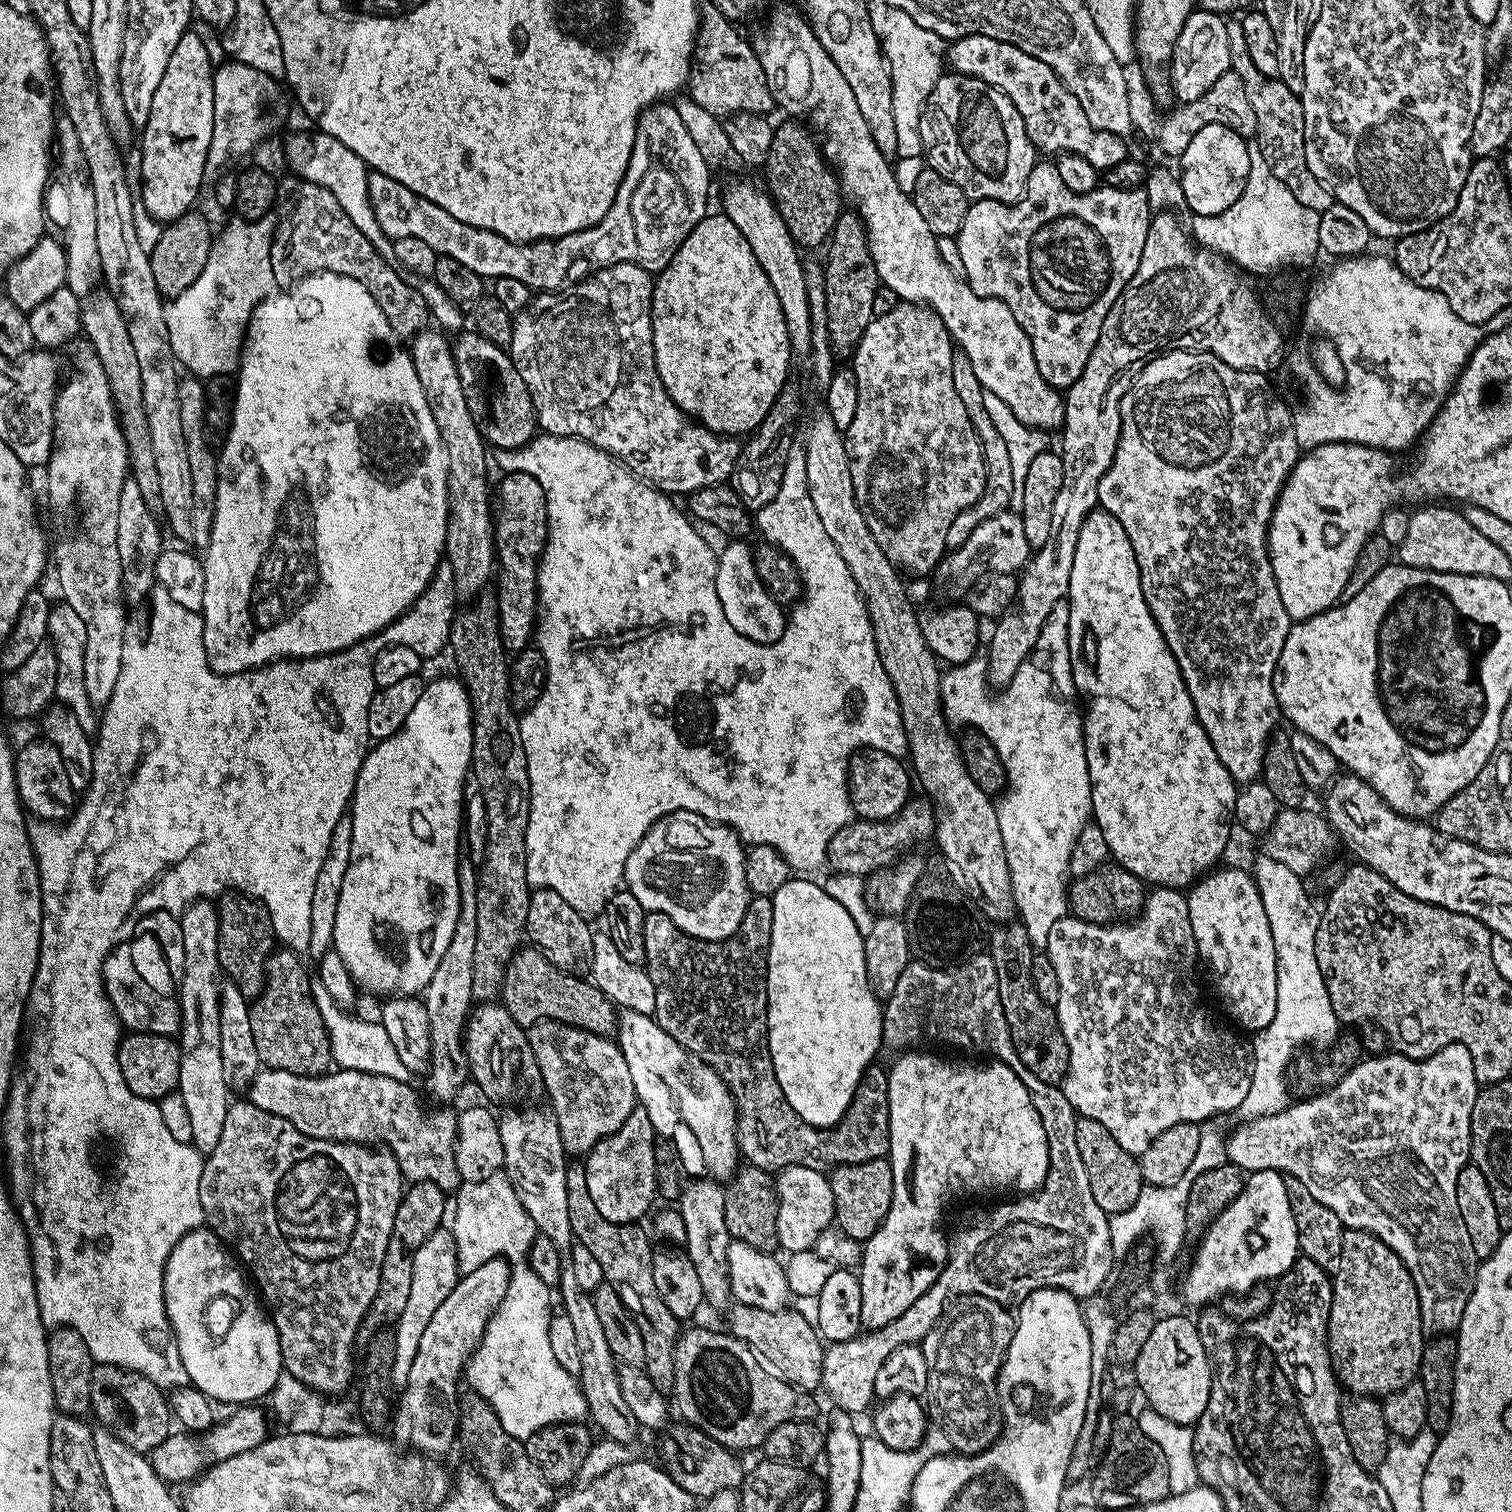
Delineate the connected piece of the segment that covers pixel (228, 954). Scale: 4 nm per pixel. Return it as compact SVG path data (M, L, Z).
M247 894L221 895L218 900L218 911L220 925L216 945L223 975L231 983L237 984L244 996L255 998L264 988L269 949L273 947L271 944L274 944L270 914L259 900L254 900Z

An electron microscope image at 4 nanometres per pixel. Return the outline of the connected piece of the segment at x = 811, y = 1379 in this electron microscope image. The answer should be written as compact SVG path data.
M733 1303L727 1309L728 1325L727 1331L738 1337L752 1352L757 1360L764 1365L768 1371L773 1372L779 1380L784 1380L788 1384L794 1385L801 1390L819 1389L822 1381L822 1362L824 1361L825 1345L822 1343L822 1337L813 1321L808 1320L800 1312L788 1312L787 1307L778 1310L758 1310L758 1306L746 1306L745 1304Z

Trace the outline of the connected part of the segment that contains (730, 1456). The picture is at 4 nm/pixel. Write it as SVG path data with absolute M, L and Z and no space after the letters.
M674 1422L667 1425L664 1437L660 1440L660 1460L668 1477L682 1490L697 1498L707 1498L727 1488L739 1489L744 1481L745 1465L740 1465L740 1460L733 1449L722 1446L710 1434L698 1430L692 1424Z

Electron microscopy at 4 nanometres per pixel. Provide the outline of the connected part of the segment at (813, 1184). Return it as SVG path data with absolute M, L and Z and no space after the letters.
M795 1164L780 1169L775 1177L775 1192L780 1248L788 1254L812 1250L818 1236L832 1226L836 1219L831 1179L823 1172Z

